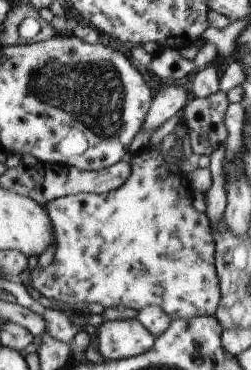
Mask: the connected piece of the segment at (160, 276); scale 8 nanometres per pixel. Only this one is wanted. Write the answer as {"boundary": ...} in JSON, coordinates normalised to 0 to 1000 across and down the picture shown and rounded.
{"boundary":[[[574,400],[574,405],[510,422],[506,430],[526,446],[522,476],[482,505],[454,516],[410,524],[287,524],[283,530],[231,535],[187,549],[179,570],[199,589],[199,603],[219,630],[227,678],[219,678],[219,700],[211,700],[203,716],[187,716],[187,722],[147,716],[124,735],[139,797],[171,797],[183,805],[211,808],[219,816],[343,819],[343,824],[386,819],[386,824],[402,824],[418,835],[498,830],[554,841],[582,827],[629,827],[637,835],[649,835],[661,851],[673,851],[681,865],[861,851],[857,841],[869,835],[876,819],[876,773],[853,716],[857,668],[837,619],[837,595],[817,578],[793,576],[793,570],[769,562],[761,514],[745,497],[737,473],[721,465],[693,470],[665,457],[665,443],[681,432],[657,419],[657,400],[645,405],[622,411],[598,400]]]}

